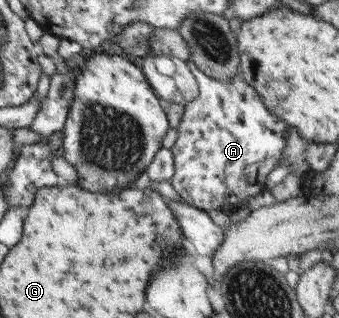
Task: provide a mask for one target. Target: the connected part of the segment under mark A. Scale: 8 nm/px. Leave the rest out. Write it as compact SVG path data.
M187 60L187 67L191 72L191 75L196 81L198 92L195 98L184 105L184 112L177 124L175 130L177 132L177 139L173 144L173 147L169 149L171 155L173 155L173 176L171 176L170 184L177 194L183 199L185 204L191 207L201 209L203 211L218 210L222 212L231 212L241 208L247 208L248 198L255 196L261 190L265 190L266 176L269 172L275 168L275 163L279 163L279 157L281 157L281 149L283 149L285 138L287 137L287 124L281 122L277 116L271 115L267 108L263 107L260 97L254 92L251 86L248 86L239 76L235 76L229 83L218 82L212 80L202 74L191 62Z

